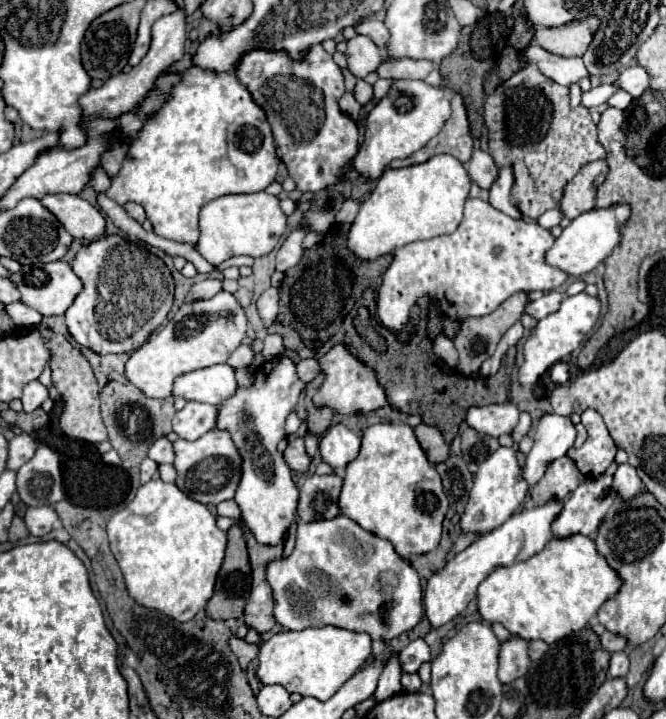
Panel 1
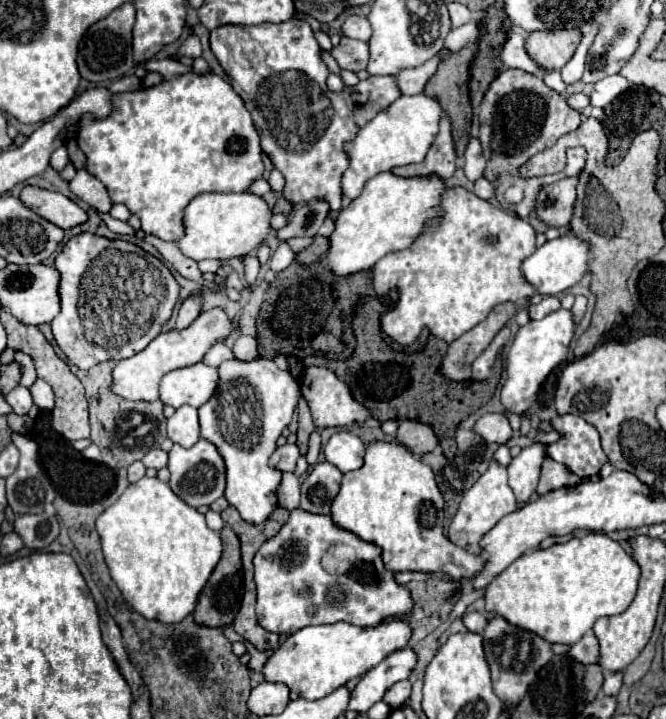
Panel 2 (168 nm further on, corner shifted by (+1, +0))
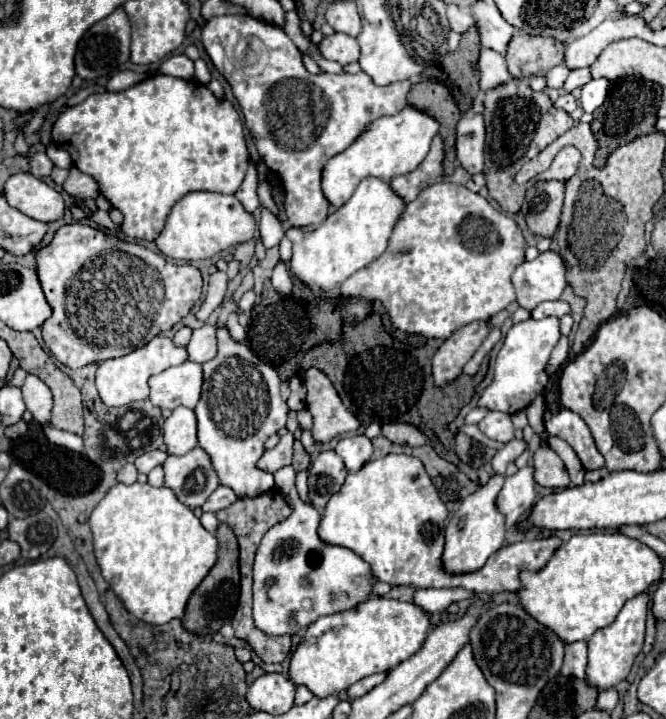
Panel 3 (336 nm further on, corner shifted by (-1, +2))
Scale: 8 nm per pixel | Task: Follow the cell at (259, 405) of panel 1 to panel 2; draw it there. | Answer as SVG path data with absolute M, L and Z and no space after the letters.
M272 360L222 362L216 394L198 408L200 430L216 444L226 462L226 500L248 524L264 524L278 508L278 488L282 472L268 464L276 450L276 440L290 422L300 400L300 386L288 370L280 370Z

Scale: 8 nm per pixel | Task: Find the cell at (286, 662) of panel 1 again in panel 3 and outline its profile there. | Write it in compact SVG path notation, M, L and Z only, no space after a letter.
M380 596L370 598L352 610L320 616L312 622L290 658L288 676L296 686L302 684L314 696L326 698L350 688L360 678L392 670L408 660L422 648L430 630L430 614L420 606Z

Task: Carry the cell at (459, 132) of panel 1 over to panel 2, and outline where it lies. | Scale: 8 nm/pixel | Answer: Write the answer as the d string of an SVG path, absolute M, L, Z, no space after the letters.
M444 116L440 120L440 132L422 162L398 166L392 172L398 176L424 176L424 174L436 172L444 178L450 178L456 172L456 150L454 150L454 140L452 140L450 118Z

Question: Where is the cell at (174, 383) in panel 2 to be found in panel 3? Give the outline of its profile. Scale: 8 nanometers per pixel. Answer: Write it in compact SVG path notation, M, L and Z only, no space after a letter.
M184 362L180 366L168 368L148 380L150 402L158 408L186 406L194 408L202 390L202 366L194 362Z

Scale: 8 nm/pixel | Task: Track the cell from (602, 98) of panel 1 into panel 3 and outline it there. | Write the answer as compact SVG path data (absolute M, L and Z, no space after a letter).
M562 94L556 102L554 102L554 108L558 108L558 110L564 110L564 112L572 112L572 110L576 110L576 98L572 96L572 94Z

